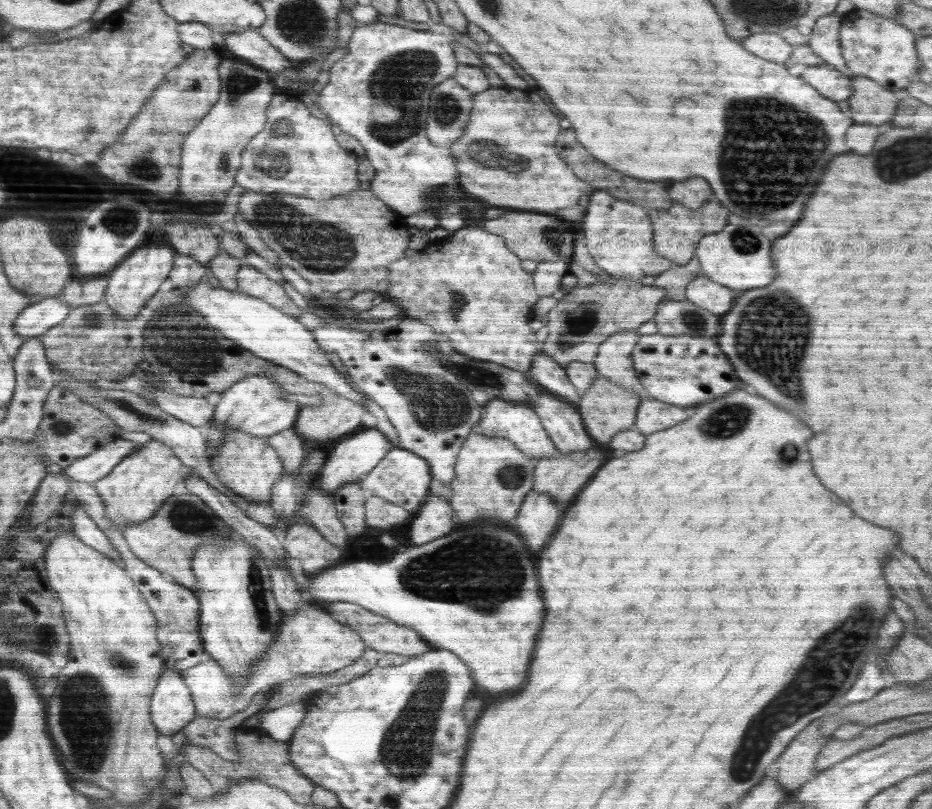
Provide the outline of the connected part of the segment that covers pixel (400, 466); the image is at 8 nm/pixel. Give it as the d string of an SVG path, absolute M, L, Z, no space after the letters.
M395 446L384 455L384 458L368 474L362 474L357 481L361 485L361 489L368 490L372 496L383 498L388 502L397 504L404 510L415 513L427 500L430 494L429 484L432 479L427 460L416 453Z

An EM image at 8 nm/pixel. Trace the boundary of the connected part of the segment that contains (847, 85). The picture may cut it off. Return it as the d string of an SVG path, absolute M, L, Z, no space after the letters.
M826 62L823 65L806 67L801 77L822 96L828 97L836 103L846 100L854 92L852 79L850 79L851 74L842 73L840 69L836 69Z

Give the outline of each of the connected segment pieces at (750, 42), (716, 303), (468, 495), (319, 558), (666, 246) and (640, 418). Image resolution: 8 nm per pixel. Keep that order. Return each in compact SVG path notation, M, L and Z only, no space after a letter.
M766 33L766 34L752 34L752 38L748 36L742 46L764 58L775 63L784 64L793 52L793 47L788 41L785 41L779 33Z
M701 275L688 284L685 300L704 308L704 311L723 316L732 308L736 294L737 292L730 288L711 282L710 279Z
M476 432L466 436L454 465L454 479L450 483L451 488L454 489L454 495L449 499L449 504L457 526L471 524L478 520L506 525L516 518L524 496L533 488L534 469L537 464L538 460L520 452L506 438L488 438Z
M290 524L283 535L282 546L290 557L301 564L306 574L318 574L343 561L340 548L326 541L310 524Z
M714 198L704 202L698 210L690 210L678 202L673 202L670 208L658 210L656 208L648 209L648 217L653 226L653 241L655 251L659 256L672 262L676 267L684 267L695 256L696 246L706 234L720 232L726 226L726 220L730 216L730 211L724 206L720 206Z
M641 399L635 426L638 432L651 435L688 420L694 414L694 407L679 408L654 399Z

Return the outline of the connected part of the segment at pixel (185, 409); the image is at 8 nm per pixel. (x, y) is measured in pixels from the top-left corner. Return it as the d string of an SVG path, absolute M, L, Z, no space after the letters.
M155 390L156 407L195 427L207 426L213 419L215 407L204 397L184 397Z

